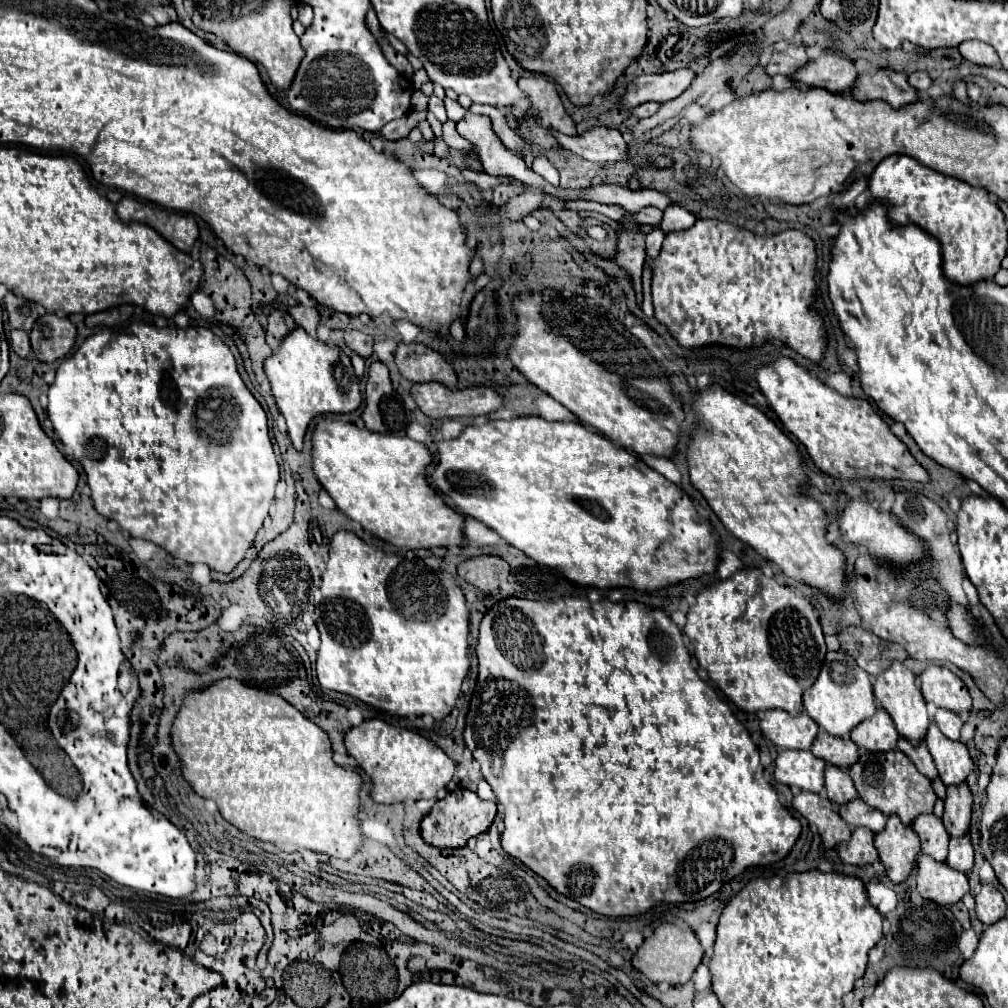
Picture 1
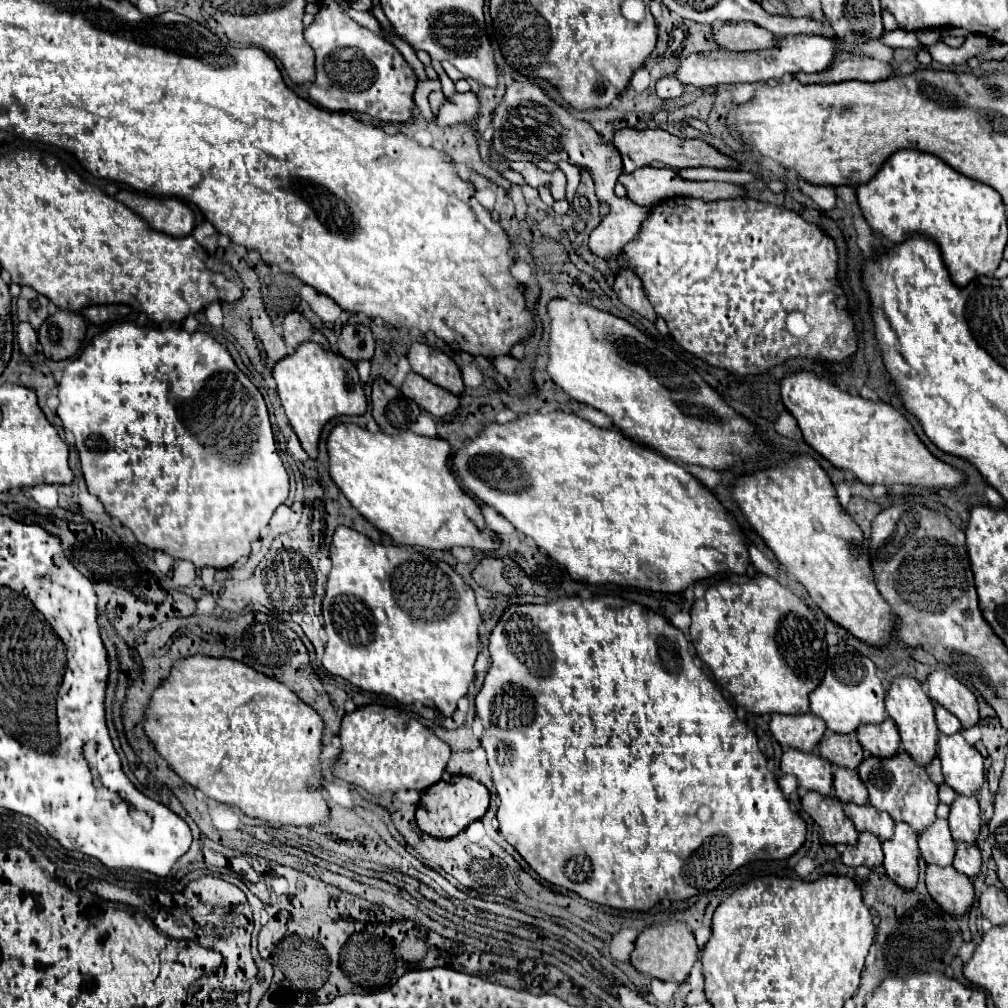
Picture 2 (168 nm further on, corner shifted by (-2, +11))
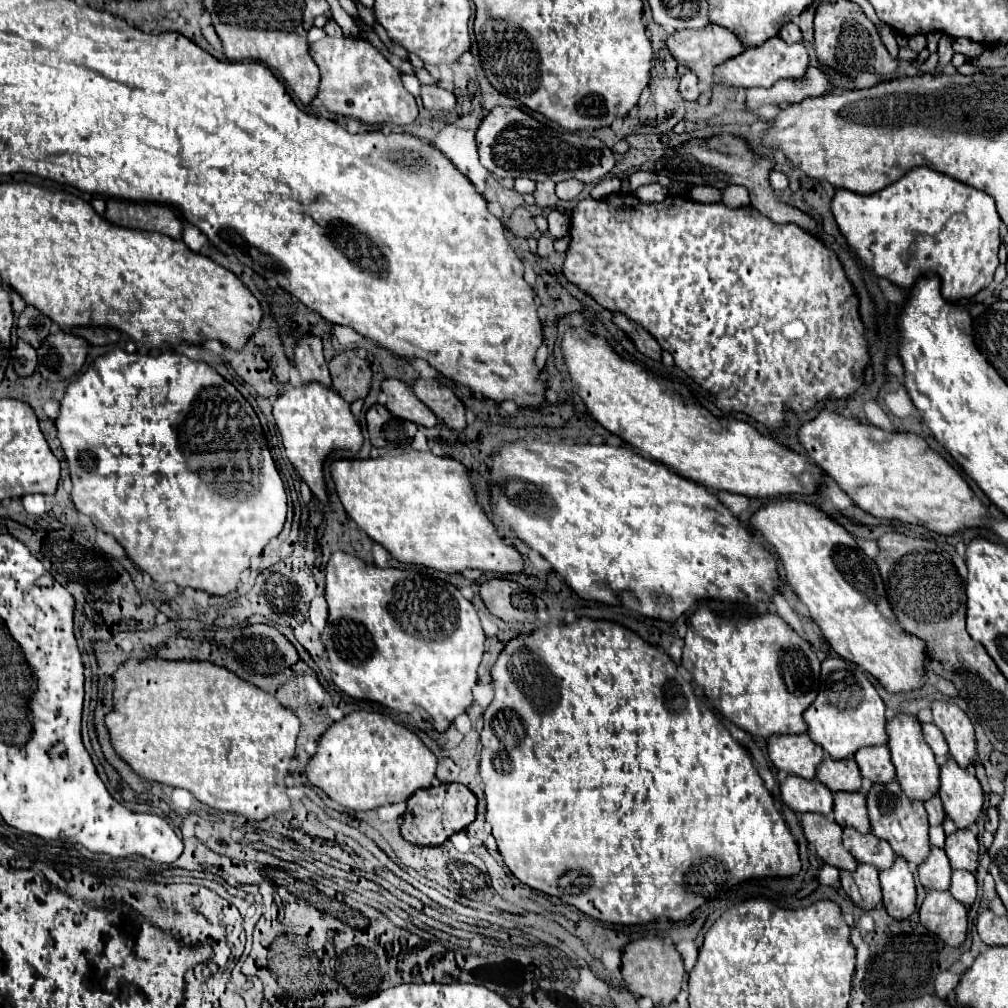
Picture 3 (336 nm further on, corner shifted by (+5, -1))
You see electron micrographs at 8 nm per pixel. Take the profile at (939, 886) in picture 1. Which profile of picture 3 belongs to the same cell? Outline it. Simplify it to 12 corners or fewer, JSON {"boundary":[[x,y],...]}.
{"boundary":[[927,891],[919,917],[951,947],[967,937],[967,909],[949,891]]}

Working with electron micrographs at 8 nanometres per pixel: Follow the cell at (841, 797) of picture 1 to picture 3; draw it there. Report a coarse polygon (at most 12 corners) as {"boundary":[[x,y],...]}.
{"boundary":[[863,793],[835,795],[835,821],[861,835],[871,831]]}

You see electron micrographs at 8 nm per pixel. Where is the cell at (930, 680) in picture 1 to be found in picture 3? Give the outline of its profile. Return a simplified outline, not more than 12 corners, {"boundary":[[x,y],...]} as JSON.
{"boundary":[[935,701],[933,723],[949,757],[967,769],[977,749],[973,723],[955,703]]}

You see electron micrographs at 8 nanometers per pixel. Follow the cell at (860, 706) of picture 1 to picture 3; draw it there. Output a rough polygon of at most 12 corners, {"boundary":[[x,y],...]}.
{"boundary":[[821,663],[803,713],[831,759],[887,743],[885,705],[859,665]]}

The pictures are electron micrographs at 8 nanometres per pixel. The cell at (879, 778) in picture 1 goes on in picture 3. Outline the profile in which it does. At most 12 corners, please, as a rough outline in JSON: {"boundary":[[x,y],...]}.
{"boundary":[[901,787],[867,793],[871,831],[897,857],[921,865],[929,823]]}

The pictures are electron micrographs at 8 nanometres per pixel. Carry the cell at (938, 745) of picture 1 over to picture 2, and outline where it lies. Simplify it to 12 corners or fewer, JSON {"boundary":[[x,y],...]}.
{"boundary":[[960,733],[940,735],[944,781],[974,795],[984,781],[984,759]]}

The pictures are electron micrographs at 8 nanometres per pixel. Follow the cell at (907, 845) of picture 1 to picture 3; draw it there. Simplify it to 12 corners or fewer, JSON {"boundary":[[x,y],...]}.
{"boundary":[[907,861],[879,873],[883,905],[897,921],[911,917],[917,893]]}

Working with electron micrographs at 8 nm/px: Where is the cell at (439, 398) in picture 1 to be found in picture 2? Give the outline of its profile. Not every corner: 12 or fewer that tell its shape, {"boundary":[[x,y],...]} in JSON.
{"boundary":[[410,373],[404,397],[434,417],[460,407],[460,395],[450,393]]}

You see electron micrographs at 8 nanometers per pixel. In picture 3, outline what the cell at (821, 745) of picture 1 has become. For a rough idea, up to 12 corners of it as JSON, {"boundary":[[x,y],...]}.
{"boundary":[[825,759],[817,779],[833,793],[861,789],[855,759]]}

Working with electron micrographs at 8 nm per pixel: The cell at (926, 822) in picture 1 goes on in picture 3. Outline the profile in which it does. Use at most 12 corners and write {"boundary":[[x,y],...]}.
{"boundary":[[933,847],[919,867],[925,889],[947,891],[951,867],[943,849]]}

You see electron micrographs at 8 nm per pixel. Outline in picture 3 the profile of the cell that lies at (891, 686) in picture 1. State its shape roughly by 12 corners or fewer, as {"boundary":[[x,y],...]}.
{"boundary":[[913,715],[887,723],[897,781],[911,801],[939,793],[939,765]]}

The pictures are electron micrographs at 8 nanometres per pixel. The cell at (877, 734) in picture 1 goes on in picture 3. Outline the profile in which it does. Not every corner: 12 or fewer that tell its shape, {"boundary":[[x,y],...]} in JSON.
{"boundary":[[889,747],[855,753],[859,771],[871,783],[891,783],[895,767]]}

